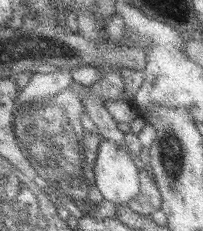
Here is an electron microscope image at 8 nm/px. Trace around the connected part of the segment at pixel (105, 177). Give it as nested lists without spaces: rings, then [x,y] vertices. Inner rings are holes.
[[[102,139],[99,142],[91,171],[93,184],[105,201],[127,205],[139,191],[139,171],[132,157],[113,141]]]

